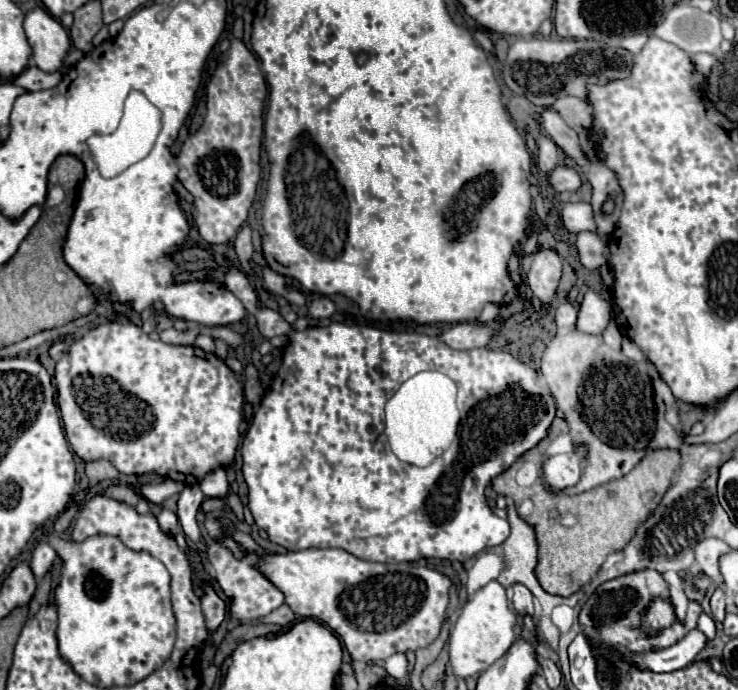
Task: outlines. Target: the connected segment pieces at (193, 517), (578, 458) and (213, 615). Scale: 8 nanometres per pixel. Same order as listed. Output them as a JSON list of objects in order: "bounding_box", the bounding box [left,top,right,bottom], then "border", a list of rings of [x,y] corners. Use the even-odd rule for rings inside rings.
[{"bounding_box":[177,484,205,542],"border":[[[193,484],[193,486],[185,486],[185,490],[181,492],[179,502],[177,502],[179,522],[183,526],[185,536],[191,538],[193,542],[197,542],[201,538],[199,524],[197,524],[197,512],[199,512],[203,500],[205,500],[205,496],[203,496],[201,488],[197,484]]]},{"bounding_box":[543,448,585,492],"border":[[[575,448],[571,454],[549,456],[543,462],[543,480],[551,486],[553,492],[559,492],[567,486],[573,486],[581,476],[585,448]]]},{"bounding_box":[199,582,227,634],"border":[[[201,582],[199,588],[203,590],[201,608],[203,608],[205,622],[207,622],[207,630],[209,630],[209,634],[213,634],[213,632],[217,632],[221,622],[227,618],[227,604],[217,596],[215,588],[209,582]]]}]

